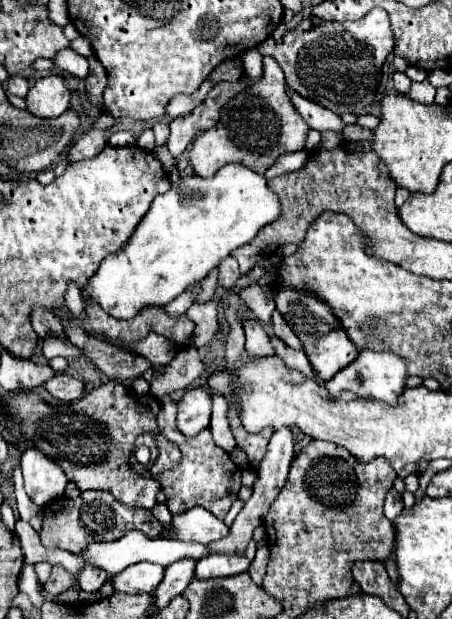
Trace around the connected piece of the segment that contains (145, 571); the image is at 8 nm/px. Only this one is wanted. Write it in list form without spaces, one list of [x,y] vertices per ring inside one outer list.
[[[138,563],[126,567],[122,573],[112,577],[114,589],[118,593],[152,593],[156,591],[158,583],[162,581],[164,567],[154,563]]]

